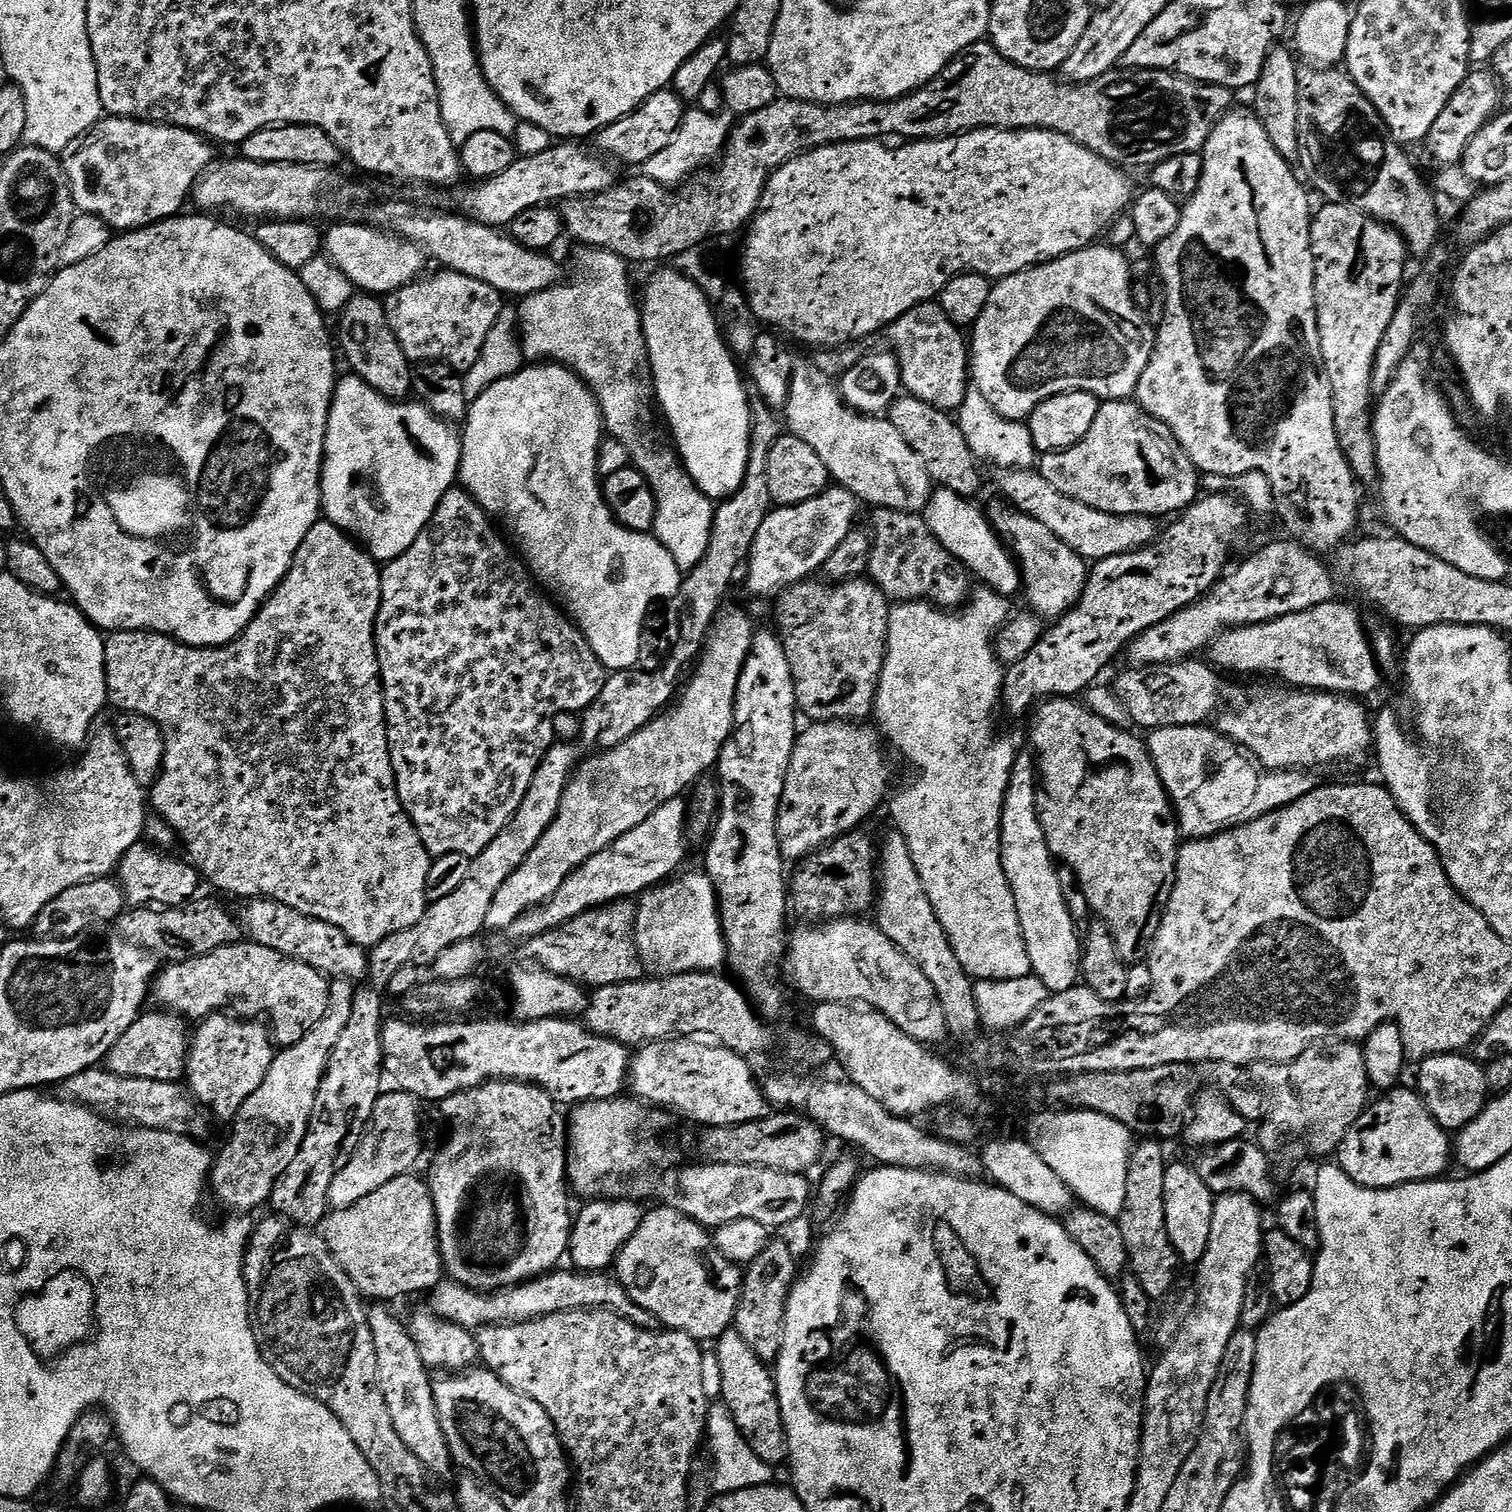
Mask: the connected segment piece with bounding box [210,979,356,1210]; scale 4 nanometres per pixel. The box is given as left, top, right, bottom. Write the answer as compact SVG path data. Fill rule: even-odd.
M333 979L328 985L328 1009L324 1017L298 1043L287 1045L283 1050L277 1051L262 1086L258 1086L258 1090L254 1090L254 1094L250 1094L250 1098L246 1098L246 1102L240 1107L240 1114L231 1125L233 1136L225 1142L220 1153L215 1153L210 1173L211 1195L213 1192L218 1199L224 1200L225 1206L232 1208L228 1210L248 1210L244 1208L267 1205L271 1201L278 1178L286 1170L286 1166L294 1162L308 1133L310 1110L314 1110L314 1098L318 1094L318 1086L324 1077L328 1059L346 1027L346 1022L350 1019L355 994L353 981Z

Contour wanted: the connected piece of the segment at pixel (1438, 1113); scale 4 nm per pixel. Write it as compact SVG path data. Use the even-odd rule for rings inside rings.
M1447 1052L1441 1056L1428 1056L1425 1060L1419 1061L1418 1068L1420 1068L1418 1091L1423 1096L1424 1104L1432 1117L1445 1130L1465 1128L1484 1111L1484 1106L1490 1099L1487 1074L1471 1055Z

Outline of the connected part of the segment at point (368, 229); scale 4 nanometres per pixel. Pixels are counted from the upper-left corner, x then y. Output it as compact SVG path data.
M336 222L331 225L332 228L323 233L322 252L328 257L346 278L350 278L353 289L359 290L364 294L387 294L398 290L402 286L412 283L425 271L424 263L426 257L423 250L418 245L403 240L400 236L393 236L387 232L382 232L378 228L373 228L364 222Z

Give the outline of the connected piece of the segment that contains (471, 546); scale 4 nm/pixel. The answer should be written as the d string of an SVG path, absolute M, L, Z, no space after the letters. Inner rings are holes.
M453 486L440 499L436 513L419 538L398 558L387 561L380 574L376 657L384 685L384 721L388 723L388 749L396 775L396 793L401 809L412 819L412 825L422 838L422 846L426 846L428 855L433 858L446 854L471 857L482 854L482 850L486 850L486 846L490 846L490 842L494 842L494 838L498 838L514 818L518 806L522 806L522 798L526 798L526 790L530 790L534 782L534 774L542 758L557 743L556 718L564 712L583 713L604 689L606 669L602 661L596 657L575 623L547 600L545 589L532 575L528 565L511 547L508 549L504 545L503 539L505 537L494 527L494 521L484 507L463 487Z

